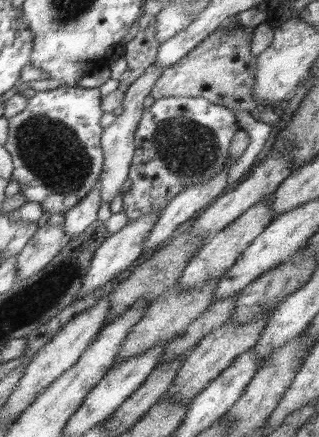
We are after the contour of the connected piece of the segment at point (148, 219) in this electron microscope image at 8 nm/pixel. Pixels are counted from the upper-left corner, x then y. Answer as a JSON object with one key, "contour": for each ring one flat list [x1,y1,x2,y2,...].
{"contour":[[149,212,144,214,137,220,129,222,122,230,116,234,108,235,107,238,101,242,101,245,96,248,94,256,87,267,86,274,82,277,82,286,79,287,78,294,75,299,81,298,85,294,92,292,95,288,100,288,104,284,108,284,112,278,116,278,118,274,122,274,126,268,130,268,136,259,143,254,143,244,148,238,148,234,154,228,155,220,158,220,159,212]]}

